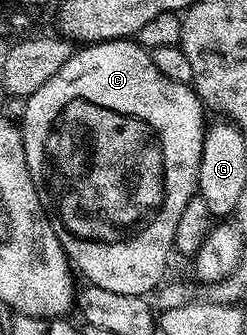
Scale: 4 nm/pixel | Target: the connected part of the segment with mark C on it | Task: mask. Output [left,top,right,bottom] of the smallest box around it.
[20,39,208,297]

